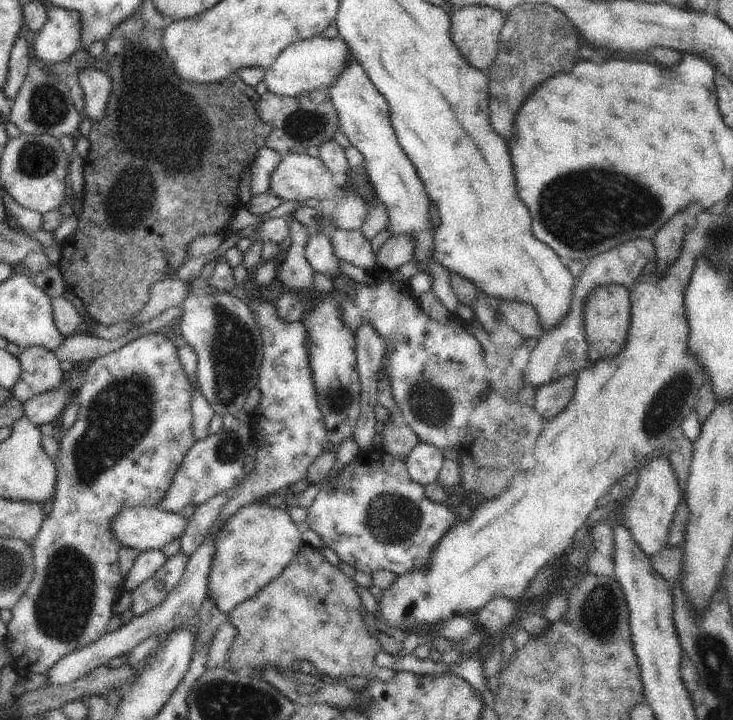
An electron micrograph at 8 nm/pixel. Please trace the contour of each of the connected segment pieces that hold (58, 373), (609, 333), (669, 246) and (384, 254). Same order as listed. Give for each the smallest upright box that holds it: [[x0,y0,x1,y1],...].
[[11,346,67,403],[582,284,630,364],[654,204,700,272],[374,234,414,274]]

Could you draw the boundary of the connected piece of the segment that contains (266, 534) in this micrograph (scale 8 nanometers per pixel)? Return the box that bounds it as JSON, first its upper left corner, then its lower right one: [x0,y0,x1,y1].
[208,500,305,616]

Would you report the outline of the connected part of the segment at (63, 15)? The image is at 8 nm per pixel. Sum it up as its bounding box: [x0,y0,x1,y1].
[34,6,81,67]

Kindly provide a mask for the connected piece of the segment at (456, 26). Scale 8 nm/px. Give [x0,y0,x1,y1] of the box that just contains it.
[451,4,506,73]

